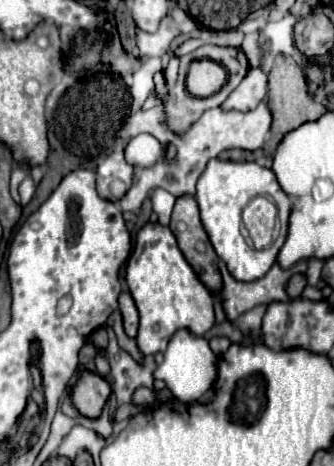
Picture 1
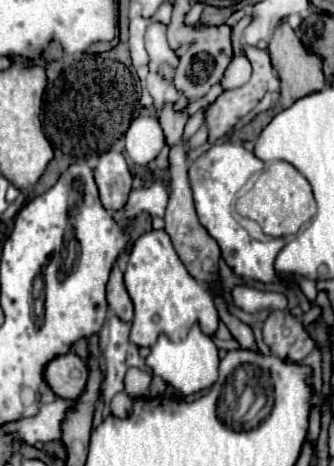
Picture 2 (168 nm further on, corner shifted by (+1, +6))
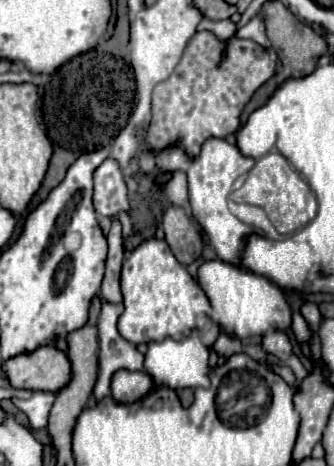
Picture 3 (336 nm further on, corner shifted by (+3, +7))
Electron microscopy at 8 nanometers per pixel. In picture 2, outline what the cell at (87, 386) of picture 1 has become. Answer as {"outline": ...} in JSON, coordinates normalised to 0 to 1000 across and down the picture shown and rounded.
{"outline":[[[222,755],[156,768],[132,794],[138,824],[162,837],[168,850],[198,858],[228,858],[251,841],[257,811],[263,785]]]}

